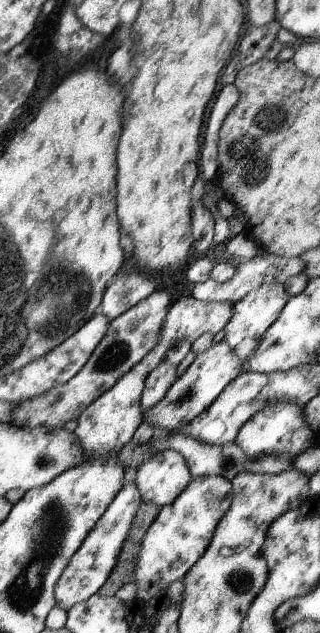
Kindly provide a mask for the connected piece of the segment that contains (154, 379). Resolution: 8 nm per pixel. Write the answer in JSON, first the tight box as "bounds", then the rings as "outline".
{"bounds":[141,360,176,414],"outline":[[[164,360],[152,373],[149,374],[141,397],[141,410],[143,414],[154,408],[168,392],[176,381],[176,368]]]}

